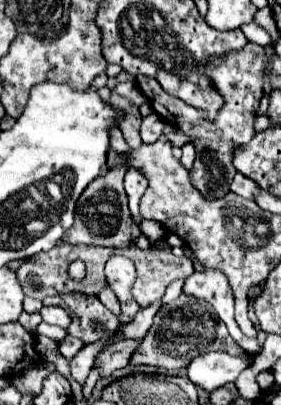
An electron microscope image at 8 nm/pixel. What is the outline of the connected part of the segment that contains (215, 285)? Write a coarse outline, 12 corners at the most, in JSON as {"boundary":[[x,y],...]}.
{"boundary":[[195,271],[183,295],[211,303],[229,335],[251,355],[257,337],[247,337],[233,317],[233,293],[223,273]]}

